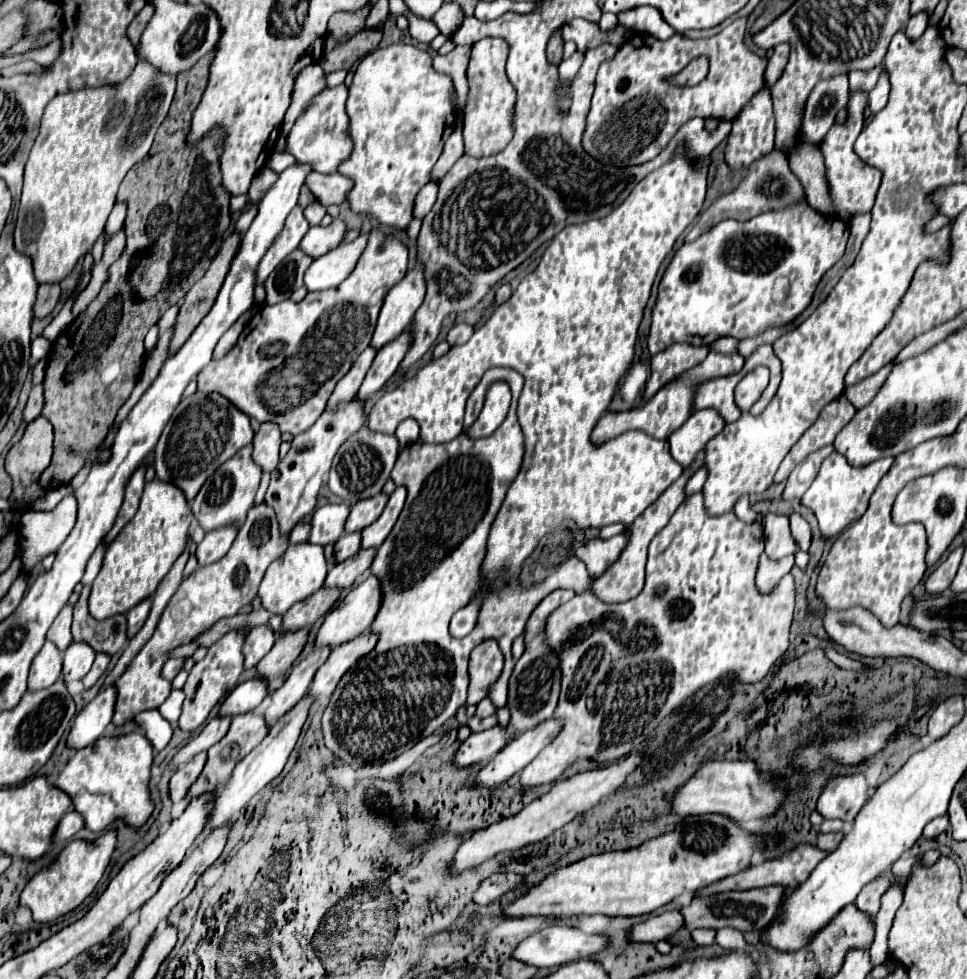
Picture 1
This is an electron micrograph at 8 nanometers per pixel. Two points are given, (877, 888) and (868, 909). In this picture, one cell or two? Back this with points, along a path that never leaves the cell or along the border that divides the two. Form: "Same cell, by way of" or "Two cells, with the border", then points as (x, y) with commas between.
Same cell, by way of (874, 899)

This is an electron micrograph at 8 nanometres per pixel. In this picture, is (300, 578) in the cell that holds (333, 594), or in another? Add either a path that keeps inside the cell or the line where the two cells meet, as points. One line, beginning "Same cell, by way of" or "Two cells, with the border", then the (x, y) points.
Two cells, with the border (282, 616), (288, 613), (293, 605), (305, 600), (309, 595), (316, 593), (324, 586)

